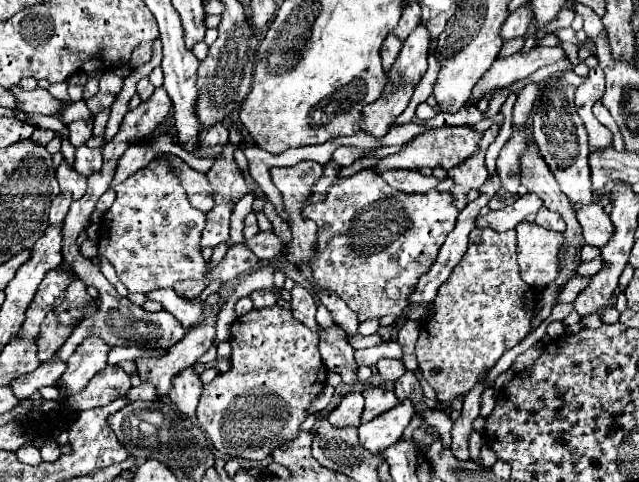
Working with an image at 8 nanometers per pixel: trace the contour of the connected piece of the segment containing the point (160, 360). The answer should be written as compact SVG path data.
M214 315L202 319L190 333L184 335L182 341L172 345L172 349L166 349L162 357L136 359L140 379L144 383L152 383L158 397L168 395L172 389L172 377L192 367L212 345L216 337L214 323L216 323Z

